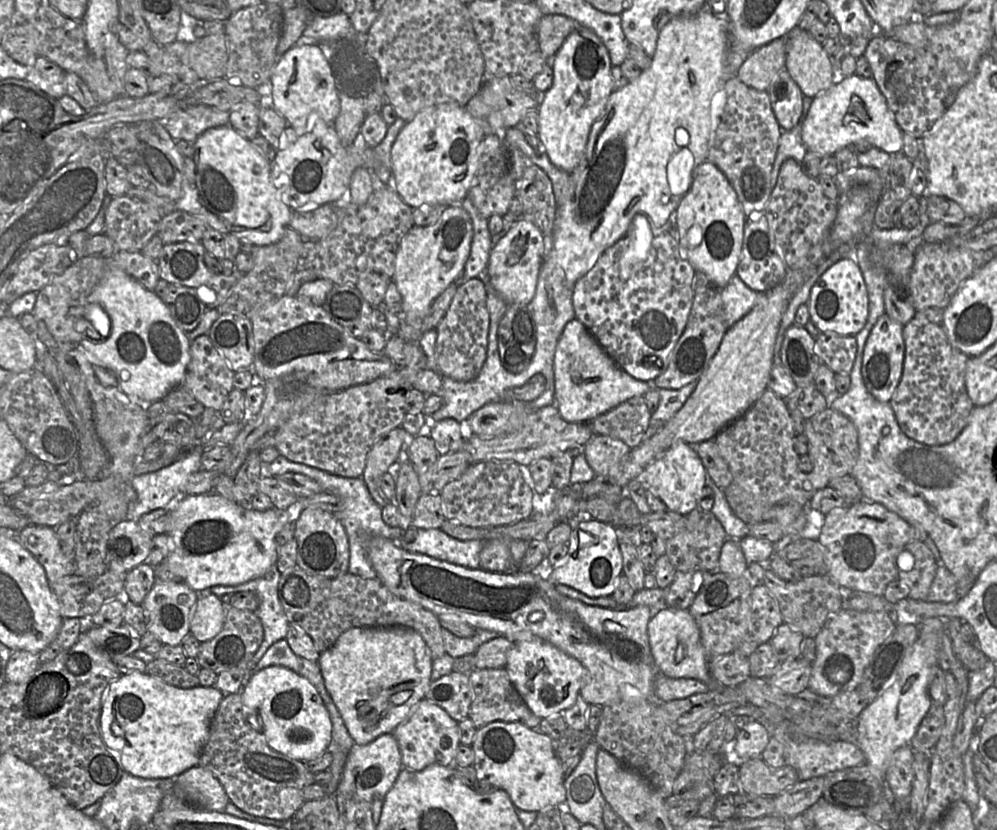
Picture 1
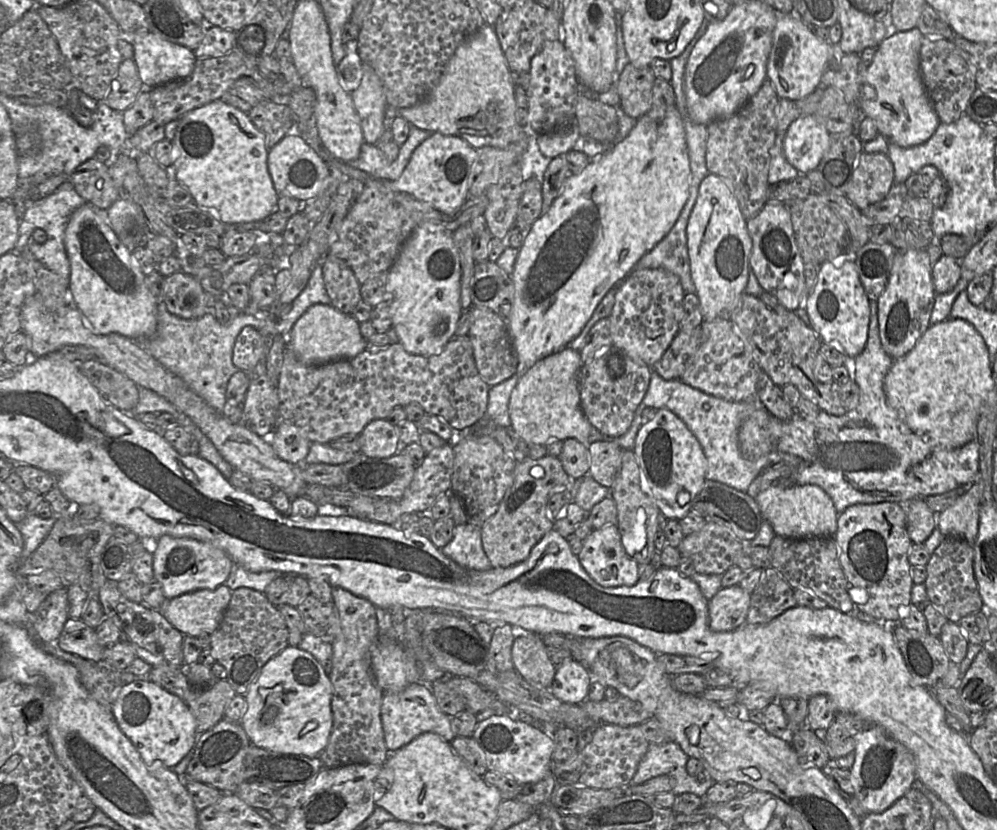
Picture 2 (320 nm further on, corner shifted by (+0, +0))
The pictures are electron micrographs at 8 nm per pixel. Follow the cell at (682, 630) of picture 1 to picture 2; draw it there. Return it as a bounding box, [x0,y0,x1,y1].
[708,584,750,632]

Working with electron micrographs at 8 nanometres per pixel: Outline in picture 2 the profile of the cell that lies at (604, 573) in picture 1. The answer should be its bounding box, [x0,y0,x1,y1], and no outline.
[577,525,639,587]

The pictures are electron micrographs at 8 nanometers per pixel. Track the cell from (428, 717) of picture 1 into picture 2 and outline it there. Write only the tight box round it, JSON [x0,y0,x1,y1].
[381,682,455,753]

